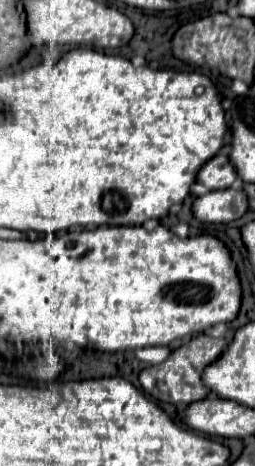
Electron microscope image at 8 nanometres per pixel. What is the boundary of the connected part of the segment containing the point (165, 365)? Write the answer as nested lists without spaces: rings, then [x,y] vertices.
[[[194,336],[190,338],[186,344],[182,344],[180,348],[176,348],[162,364],[158,366],[150,366],[144,368],[138,376],[142,390],[152,396],[158,402],[168,402],[168,404],[190,404],[196,402],[200,398],[204,398],[208,394],[208,390],[202,386],[200,382],[200,372],[218,358],[218,354],[226,348],[226,340],[224,338],[214,338],[214,336]]]

